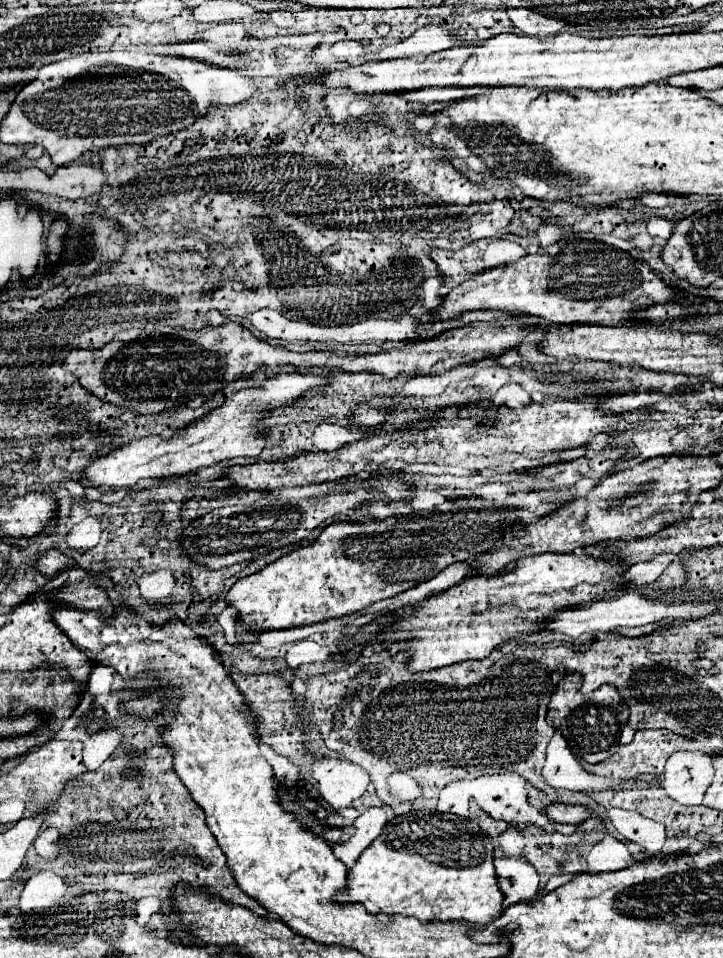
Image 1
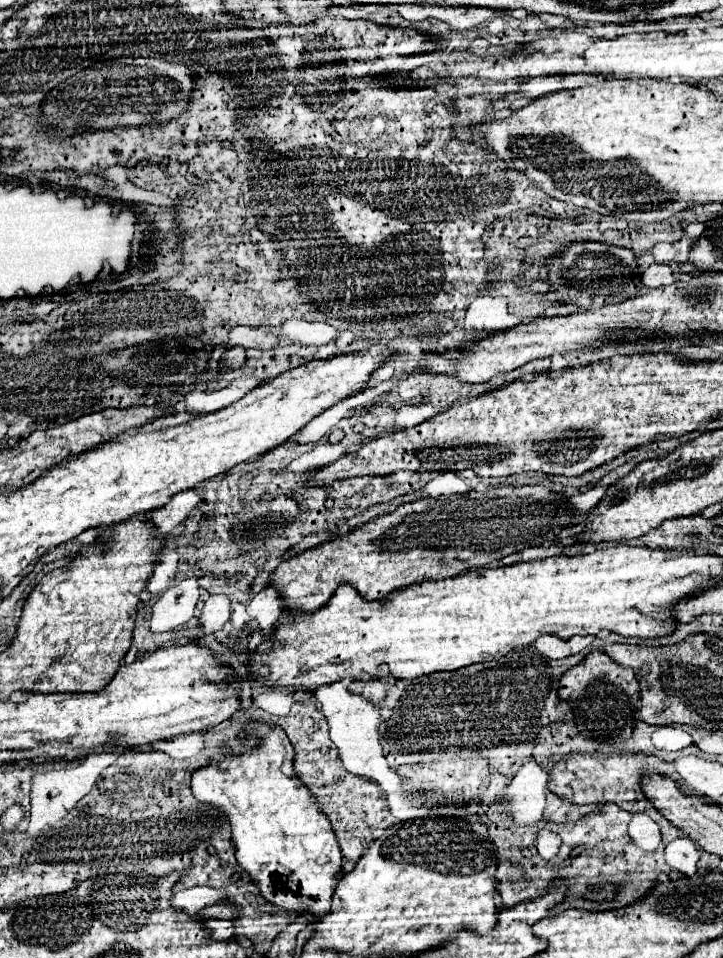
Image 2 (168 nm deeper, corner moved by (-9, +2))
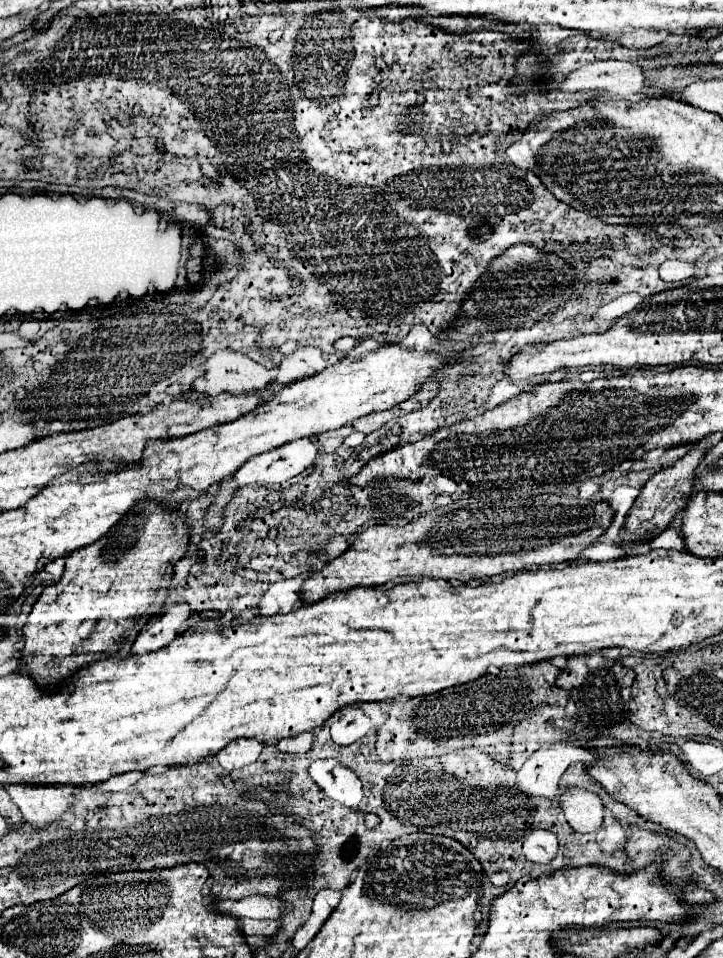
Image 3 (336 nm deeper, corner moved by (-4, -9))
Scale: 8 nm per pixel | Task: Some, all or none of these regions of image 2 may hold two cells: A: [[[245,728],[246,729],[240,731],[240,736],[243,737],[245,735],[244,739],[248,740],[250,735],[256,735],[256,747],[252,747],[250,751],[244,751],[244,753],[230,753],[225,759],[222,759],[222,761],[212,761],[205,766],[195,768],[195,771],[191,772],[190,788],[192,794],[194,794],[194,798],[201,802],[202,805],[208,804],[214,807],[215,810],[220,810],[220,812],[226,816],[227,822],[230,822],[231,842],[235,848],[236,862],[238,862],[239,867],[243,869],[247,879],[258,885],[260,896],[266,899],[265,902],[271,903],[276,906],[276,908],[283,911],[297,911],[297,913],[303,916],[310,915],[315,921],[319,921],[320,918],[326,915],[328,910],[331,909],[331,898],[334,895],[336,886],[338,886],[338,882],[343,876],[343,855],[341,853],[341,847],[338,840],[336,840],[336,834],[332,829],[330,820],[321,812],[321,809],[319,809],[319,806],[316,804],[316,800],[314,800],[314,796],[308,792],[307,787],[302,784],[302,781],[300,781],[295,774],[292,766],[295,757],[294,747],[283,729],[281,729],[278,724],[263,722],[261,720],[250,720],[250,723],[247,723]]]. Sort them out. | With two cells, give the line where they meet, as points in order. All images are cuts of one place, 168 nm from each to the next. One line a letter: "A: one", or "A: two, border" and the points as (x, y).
A: one

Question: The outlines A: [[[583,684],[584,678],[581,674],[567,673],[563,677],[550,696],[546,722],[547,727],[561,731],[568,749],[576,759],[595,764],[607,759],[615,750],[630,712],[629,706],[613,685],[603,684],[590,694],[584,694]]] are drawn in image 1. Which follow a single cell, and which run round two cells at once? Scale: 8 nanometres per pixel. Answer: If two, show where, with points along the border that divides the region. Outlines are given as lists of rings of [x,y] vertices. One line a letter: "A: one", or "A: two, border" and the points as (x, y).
A: one

